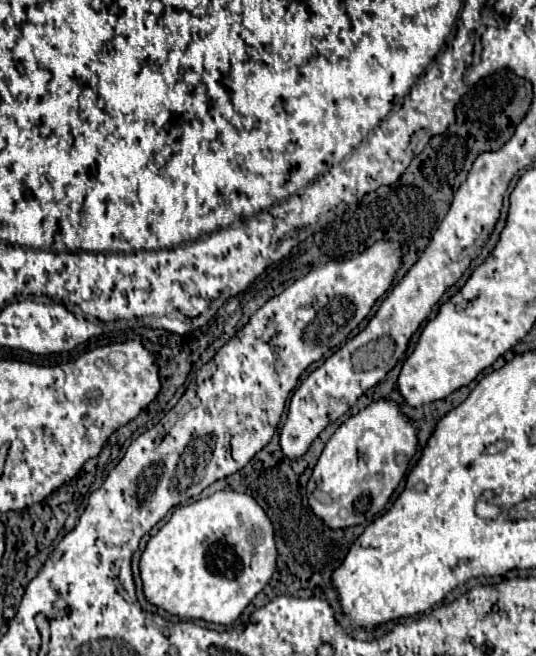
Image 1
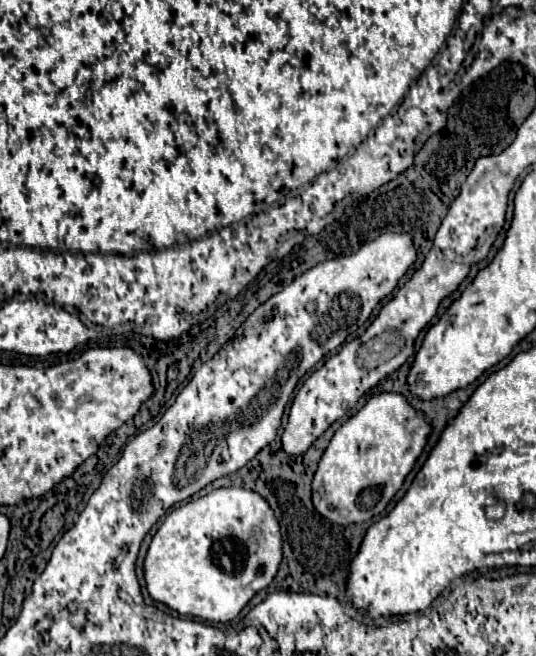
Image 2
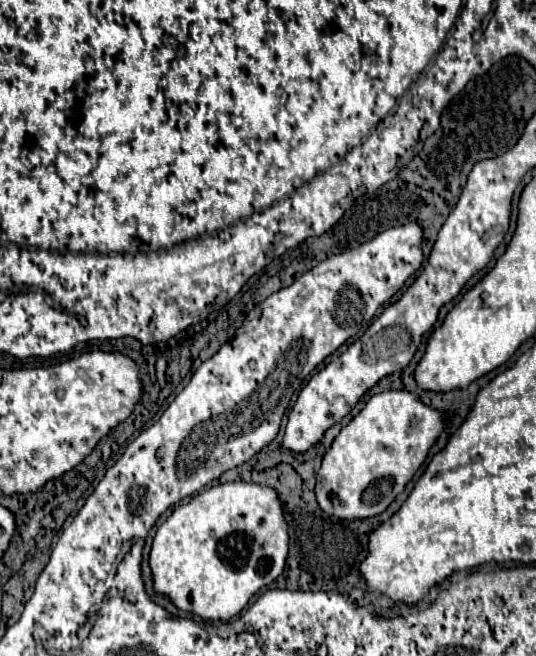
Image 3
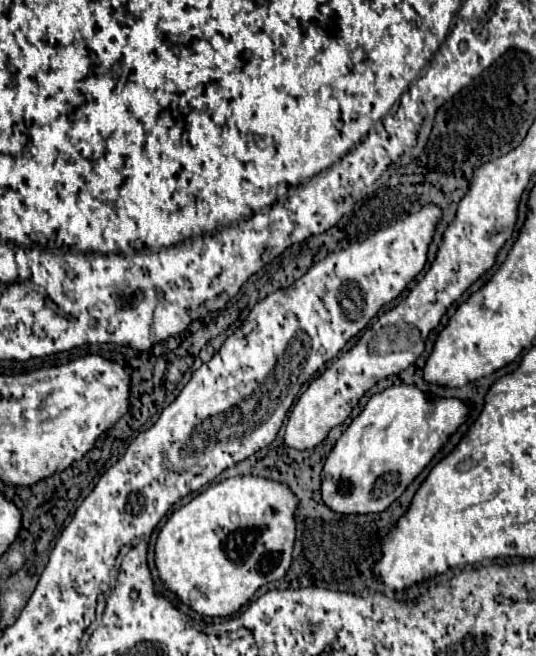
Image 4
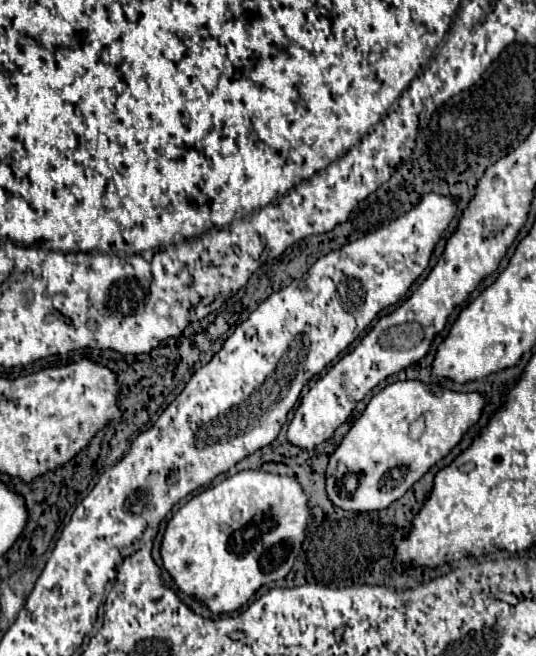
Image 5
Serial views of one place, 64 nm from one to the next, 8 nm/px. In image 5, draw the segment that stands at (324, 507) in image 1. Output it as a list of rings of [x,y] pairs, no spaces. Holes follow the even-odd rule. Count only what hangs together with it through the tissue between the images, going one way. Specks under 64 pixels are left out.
[[[418,380],[388,384],[372,396],[362,416],[330,456],[326,468],[328,498],[338,508],[354,512],[388,508],[460,442],[462,434],[478,422],[482,406],[484,398],[476,392],[430,388]],[[418,418],[424,418],[424,428],[420,434],[412,434],[412,424]]]

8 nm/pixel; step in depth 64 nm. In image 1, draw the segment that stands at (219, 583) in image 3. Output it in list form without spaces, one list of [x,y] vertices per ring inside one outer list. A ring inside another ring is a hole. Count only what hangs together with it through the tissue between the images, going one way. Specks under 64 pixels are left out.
[[[222,490],[188,506],[178,506],[172,518],[152,536],[140,558],[140,578],[146,600],[182,620],[204,620],[212,624],[232,624],[250,600],[268,584],[276,568],[274,528],[258,502],[240,492]]]

